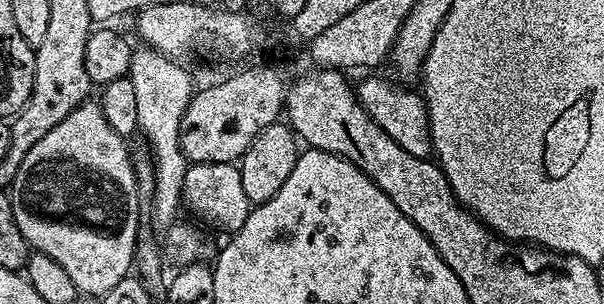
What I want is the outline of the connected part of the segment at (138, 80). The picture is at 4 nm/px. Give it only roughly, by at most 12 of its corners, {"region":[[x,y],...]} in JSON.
{"region":[[154,48],[130,53],[154,162],[154,224],[179,219],[188,167],[180,122],[196,83]]}

